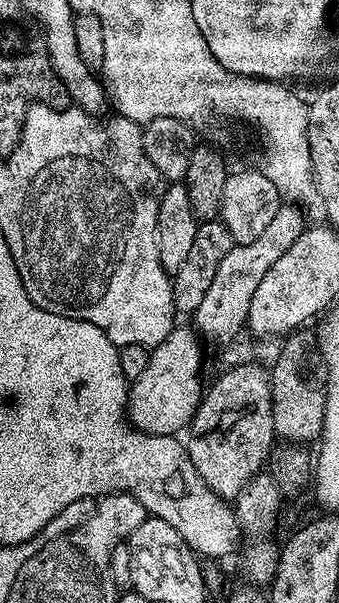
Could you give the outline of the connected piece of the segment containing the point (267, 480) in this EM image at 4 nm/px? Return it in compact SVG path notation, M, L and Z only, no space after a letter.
M270 473L254 475L245 485L245 489L233 501L235 520L239 522L241 532L241 550L239 559L243 562L243 571L248 584L269 585L275 579L279 564L280 544L275 544L275 518L279 515L279 506L285 503L285 496Z

